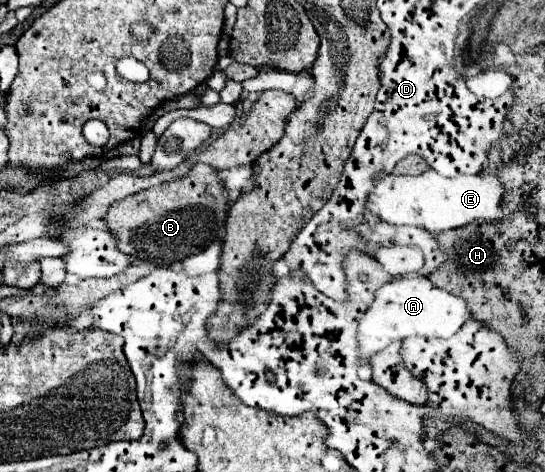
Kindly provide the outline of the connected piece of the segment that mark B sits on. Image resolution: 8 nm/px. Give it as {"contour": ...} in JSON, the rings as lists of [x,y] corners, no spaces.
{"contour":[[[200,163],[194,165],[182,179],[174,179],[114,201],[106,211],[104,223],[116,237],[116,245],[122,253],[152,263],[174,263],[206,249],[214,239],[218,239],[224,219],[226,191],[216,177],[216,169]]]}

